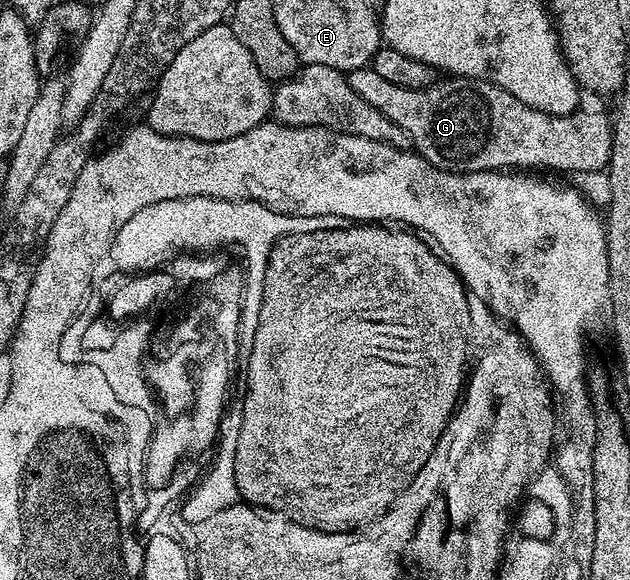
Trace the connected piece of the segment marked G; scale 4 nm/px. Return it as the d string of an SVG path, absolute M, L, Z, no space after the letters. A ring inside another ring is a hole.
M371 68L363 70L347 71L348 83L350 88L354 88L354 92L358 92L358 96L362 96L362 100L366 100L366 104L374 104L374 108L378 108L378 112L382 112L382 116L386 116L390 120L394 120L394 124L398 124L398 128L402 128L410 136L412 146L415 153L419 154L430 164L434 164L440 170L449 170L451 174L483 174L485 172L504 172L509 168L524 168L520 166L545 166L548 170L577 170L580 174L588 174L591 170L603 171L608 165L608 157L612 154L612 122L604 114L580 114L581 112L573 112L566 114L549 114L546 110L535 110L526 104L522 104L522 100L518 100L514 96L510 96L510 92L506 92L501 86L495 86L492 82L486 82L483 78L462 78L459 76L449 77L449 82L437 80L431 86L415 90L414 88L402 88L398 84L390 84L390 80L386 80L383 76L378 76L378 72L374 72Z

